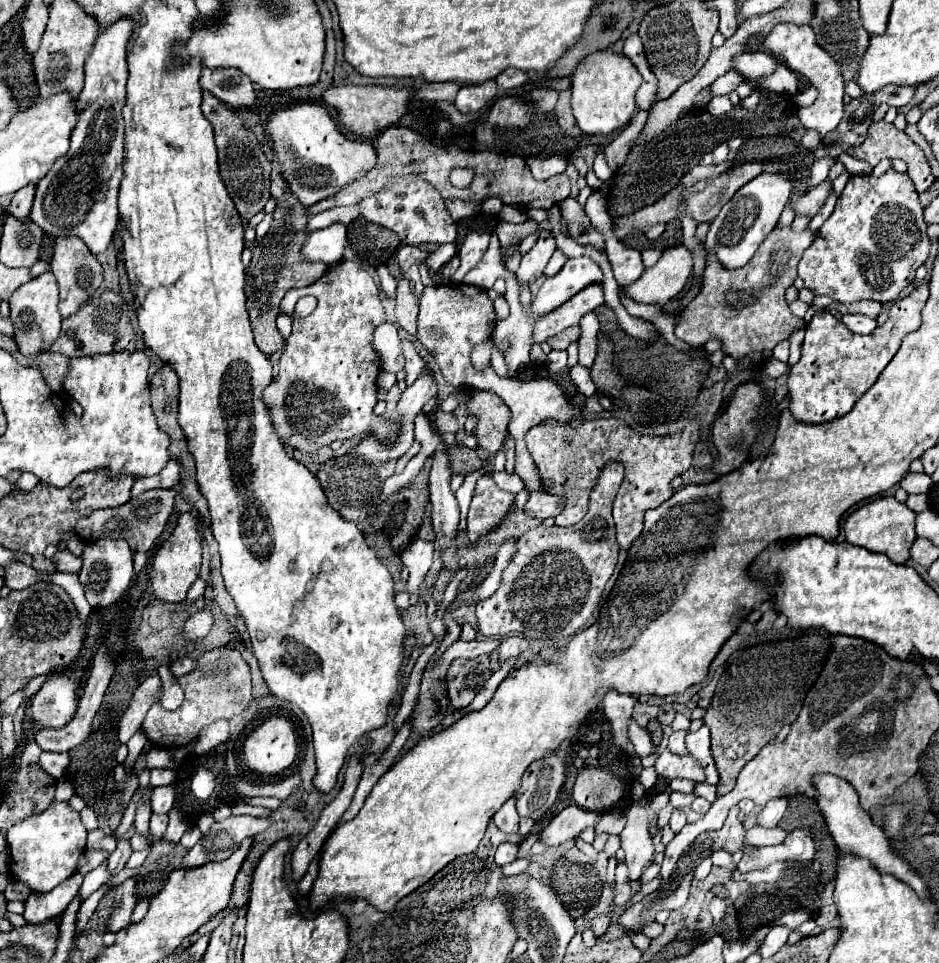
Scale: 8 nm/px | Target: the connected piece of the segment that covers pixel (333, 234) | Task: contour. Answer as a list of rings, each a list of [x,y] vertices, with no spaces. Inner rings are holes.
[[[331,224],[319,232],[311,232],[303,246],[303,256],[307,260],[321,260],[325,264],[339,262],[347,248],[347,226]]]

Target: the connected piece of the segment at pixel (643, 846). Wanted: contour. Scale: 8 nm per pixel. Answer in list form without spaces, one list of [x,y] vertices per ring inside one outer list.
[[[657,794],[649,806],[633,804],[627,808],[627,826],[621,832],[621,848],[625,850],[629,880],[639,880],[643,868],[653,860],[653,842],[649,836],[649,826],[655,822],[659,810],[669,802],[667,794]]]

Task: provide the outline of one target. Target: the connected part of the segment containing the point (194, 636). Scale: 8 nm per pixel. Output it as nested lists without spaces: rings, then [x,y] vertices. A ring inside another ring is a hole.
[[[203,608],[195,616],[191,616],[191,620],[185,624],[185,636],[189,640],[201,640],[211,630],[211,624],[213,624],[213,614],[209,608]]]

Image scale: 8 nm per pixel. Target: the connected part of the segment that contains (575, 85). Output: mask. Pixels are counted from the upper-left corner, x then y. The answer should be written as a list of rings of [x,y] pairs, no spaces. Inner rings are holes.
[[[613,50],[593,52],[579,60],[571,76],[571,110],[585,134],[611,134],[623,130],[635,114],[635,92],[641,86],[639,70],[625,54]]]

